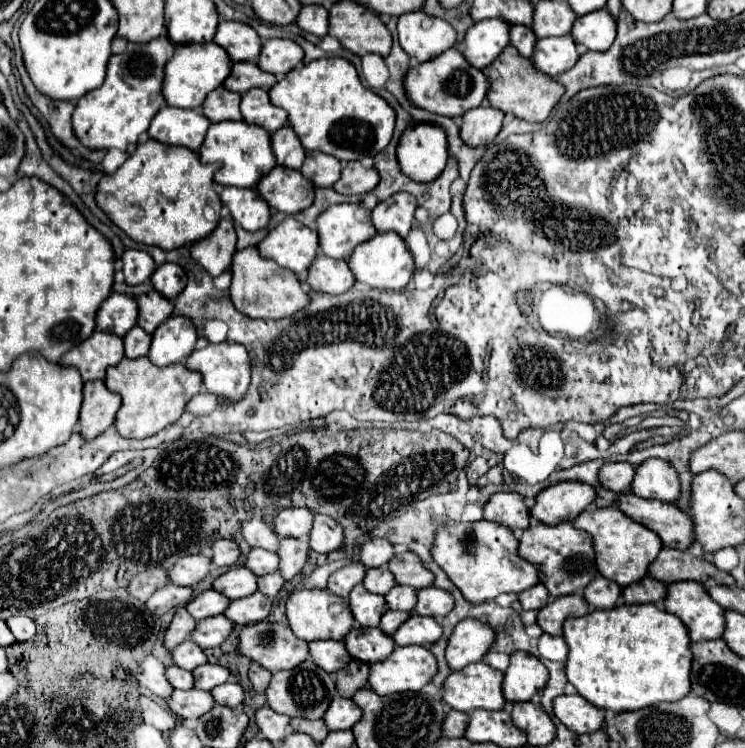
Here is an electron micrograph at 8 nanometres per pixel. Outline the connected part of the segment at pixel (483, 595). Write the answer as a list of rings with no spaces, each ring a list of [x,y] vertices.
[[[490,521],[452,523],[440,527],[432,555],[470,603],[492,601],[500,593],[520,593],[536,585],[540,579],[538,567],[520,557],[518,539],[512,535],[512,531]]]

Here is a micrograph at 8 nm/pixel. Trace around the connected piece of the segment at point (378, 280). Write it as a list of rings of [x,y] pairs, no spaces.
[[[378,233],[368,243],[360,243],[360,247],[354,249],[354,253],[348,259],[348,267],[356,281],[366,283],[374,289],[390,289],[400,291],[408,285],[412,271],[414,271],[414,259],[410,251],[404,245],[404,239],[400,239],[396,233]]]

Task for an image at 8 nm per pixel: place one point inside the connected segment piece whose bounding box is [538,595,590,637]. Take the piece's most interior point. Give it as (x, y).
(551, 618)

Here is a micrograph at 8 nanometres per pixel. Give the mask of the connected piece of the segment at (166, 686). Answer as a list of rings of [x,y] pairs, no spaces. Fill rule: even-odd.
[[[148,655],[144,661],[139,664],[136,672],[136,679],[142,687],[146,687],[148,691],[168,699],[172,695],[172,687],[166,679],[166,667],[161,664],[162,661],[158,661],[154,655]]]

